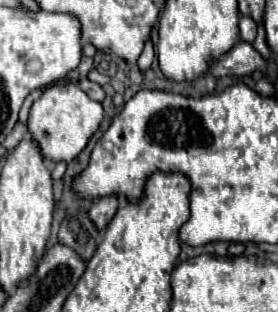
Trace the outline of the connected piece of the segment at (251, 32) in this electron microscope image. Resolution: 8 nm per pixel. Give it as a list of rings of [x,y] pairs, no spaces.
[[[242,16],[240,18],[240,40],[252,44],[254,38],[256,38],[256,24],[254,24],[254,20]]]

